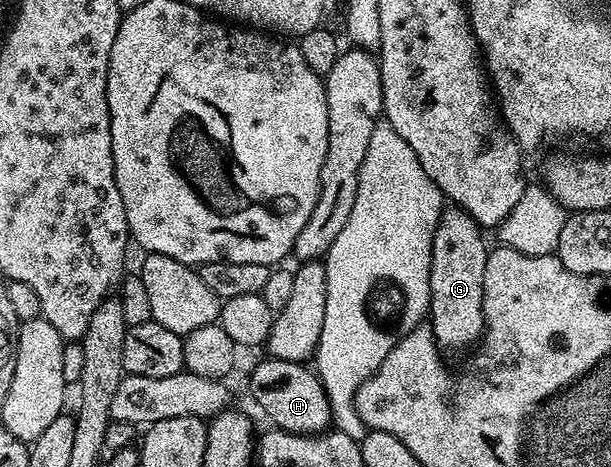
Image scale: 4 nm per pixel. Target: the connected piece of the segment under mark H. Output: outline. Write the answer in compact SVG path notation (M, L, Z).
M265 357L250 371L250 395L258 402L258 407L271 419L273 426L280 431L297 435L317 435L331 426L330 402L326 396L324 385L318 379L318 372L306 363L284 361L273 357Z

